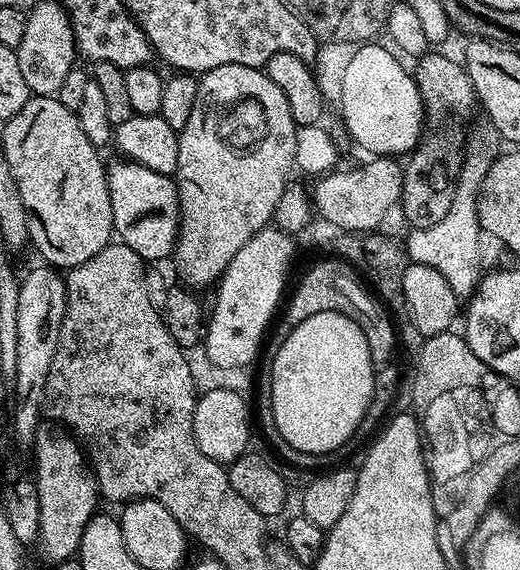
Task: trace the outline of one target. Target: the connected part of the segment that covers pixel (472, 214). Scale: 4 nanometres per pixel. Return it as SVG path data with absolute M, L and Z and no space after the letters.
M472 187L472 190L457 188L450 203L450 211L446 211L446 216L439 223L434 223L434 227L412 229L409 237L406 237L409 262L434 267L434 271L438 271L438 275L442 275L446 283L450 283L450 291L454 291L458 299L471 298L479 287L482 276L482 268L480 269L480 260L484 257L483 251L480 250L482 230L476 210L479 194L479 188L476 187Z

